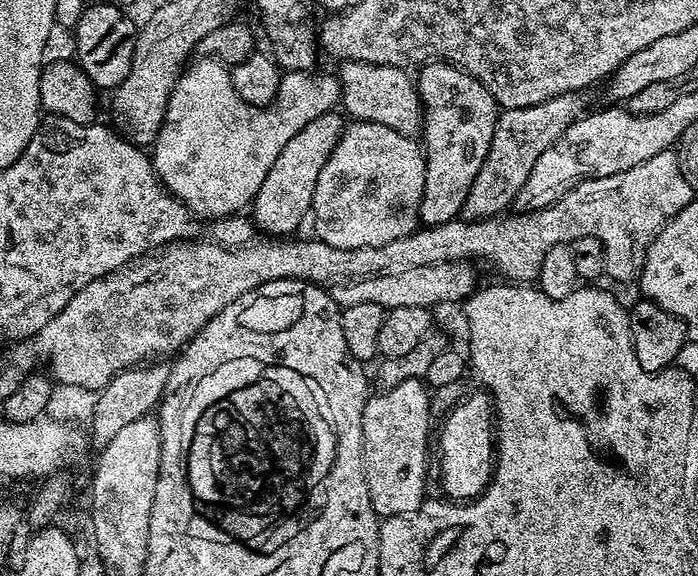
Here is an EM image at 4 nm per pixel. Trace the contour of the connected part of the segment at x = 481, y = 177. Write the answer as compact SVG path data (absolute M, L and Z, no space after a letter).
M568 93L558 98L547 99L538 106L503 109L497 115L490 150L483 160L482 168L475 176L466 202L463 203L461 219L468 221L493 219L505 213L515 203L518 190L525 184L538 158L583 113L581 98L579 93Z

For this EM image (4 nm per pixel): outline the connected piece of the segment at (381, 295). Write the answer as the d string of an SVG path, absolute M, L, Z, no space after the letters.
M467 260L434 266L418 266L415 270L402 270L402 274L382 274L365 280L355 280L353 284L341 284L331 289L330 295L341 309L358 306L358 302L374 302L385 310L398 306L422 306L432 310L442 302L463 302L476 291L476 272Z

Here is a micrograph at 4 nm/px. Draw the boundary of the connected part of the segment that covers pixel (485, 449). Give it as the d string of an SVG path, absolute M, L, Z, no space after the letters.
M473 391L457 408L443 417L440 428L440 484L452 502L471 502L488 486L494 471L494 405L487 391Z

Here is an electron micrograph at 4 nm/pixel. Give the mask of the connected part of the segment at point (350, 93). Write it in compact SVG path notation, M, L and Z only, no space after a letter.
M357 60L343 61L339 67L340 104L349 117L352 115L353 121L361 120L374 122L378 126L390 126L390 130L403 136L416 138L421 135L424 106L416 92L413 77L405 69L367 64Z

